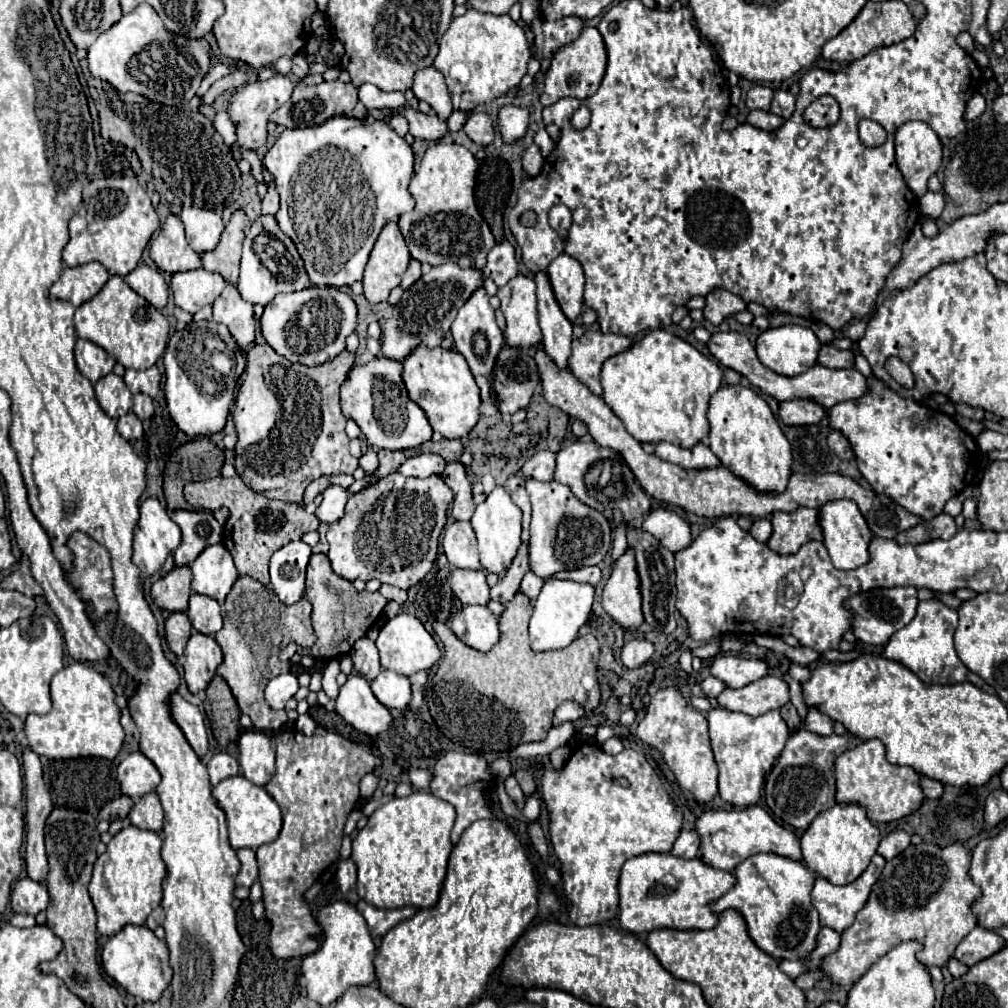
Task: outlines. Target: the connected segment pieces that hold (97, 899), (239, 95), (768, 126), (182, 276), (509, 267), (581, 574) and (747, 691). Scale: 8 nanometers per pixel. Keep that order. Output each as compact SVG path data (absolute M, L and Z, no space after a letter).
M125 827L119 831L107 851L99 855L89 883L89 895L97 911L97 931L105 937L119 933L125 925L143 925L149 913L161 903L161 881L165 865L161 861L161 837L155 831Z
M273 75L271 79L267 81L253 81L253 83L247 83L241 87L241 91L235 91L227 103L227 113L231 115L231 121L235 125L235 131L237 131L237 141L235 145L239 149L259 149L265 145L267 141L267 121L269 121L269 115L279 109L283 103L289 101L291 93L293 93L293 81L285 75Z
M751 111L747 121L753 127L763 129L763 131L777 131L783 125L783 119L779 115L773 115L773 113L767 113L767 111Z
M193 269L175 273L171 279L171 289L177 307L187 313L197 313L201 307L211 305L223 291L225 281L217 273L205 269Z
M509 241L497 243L487 253L487 265L483 269L485 277L491 277L497 287L503 287L507 281L511 281L517 275L517 261L515 261L515 249Z
M581 567L575 571L559 571L555 575L551 575L547 581L551 579L569 579L569 581L577 581L577 583L599 583L601 579L601 569L599 567Z
M765 675L763 679L749 683L741 689L725 689L717 697L717 705L721 709L745 713L751 717L781 709L785 703L789 703L787 683L773 675Z

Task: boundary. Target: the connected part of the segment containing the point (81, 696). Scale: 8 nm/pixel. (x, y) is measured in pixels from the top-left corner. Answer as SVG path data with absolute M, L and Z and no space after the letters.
M71 663L51 679L51 701L53 709L47 715L29 715L25 721L25 735L35 753L49 759L115 759L125 733L119 723L121 711L115 703L113 685L105 675L89 665Z

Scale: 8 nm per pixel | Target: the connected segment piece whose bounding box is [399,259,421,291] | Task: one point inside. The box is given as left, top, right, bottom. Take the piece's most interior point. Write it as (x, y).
(413, 273)

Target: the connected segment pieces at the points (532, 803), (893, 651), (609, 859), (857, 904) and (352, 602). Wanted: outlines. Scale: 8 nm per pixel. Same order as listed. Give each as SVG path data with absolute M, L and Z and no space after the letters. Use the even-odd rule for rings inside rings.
M531 796L524 808L523 808L523 814L524 816L530 820L530 821L535 821L538 819L540 812L541 812L541 802L539 799Z
M937 599L921 601L913 621L907 627L903 627L901 631L897 631L897 635L893 635L893 639L889 639L889 643L883 647L883 655L887 659L899 661L901 665L909 667L927 685L953 685L953 683L961 683L961 681L971 681L973 685L981 687L983 691L995 693L995 689L991 685L987 685L979 675L971 673L959 661L955 643L953 643L955 629L957 629L957 611L955 609L949 609L947 605L943 605Z
M575 741L573 755L561 771L545 771L541 781L541 793L549 813L549 833L557 859L561 861L563 889L571 899L569 917L575 925L601 925L615 917L619 897L617 897L617 879L621 867L627 859L643 853L669 853L673 841L681 831L683 815L673 805L671 797L663 789L661 779L647 763L643 753L633 749L623 749L619 755L607 755L595 743ZM617 777L627 779L627 787L615 783Z
M875 855L869 867L849 885L831 885L827 879L817 877L813 887L813 905L819 911L819 919L823 927L831 927L837 933L843 933L851 927L857 911L861 911L869 899L869 893L879 879L885 867L885 859Z
M311 555L309 567L307 567L307 589L305 589L305 599L311 601L313 613L313 629L317 635L315 645L307 651L311 657L321 659L321 661L331 661L341 655L347 655L353 647L353 643L361 637L365 637L367 629L371 629L379 615L383 613L383 607L387 599L377 591L355 591L353 583L347 579L341 579L339 575L333 573L331 563L327 555Z

